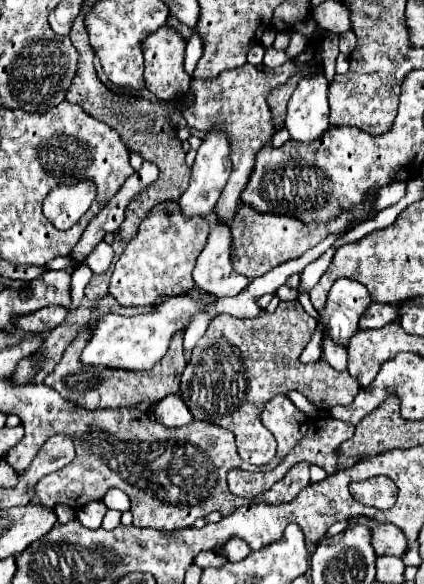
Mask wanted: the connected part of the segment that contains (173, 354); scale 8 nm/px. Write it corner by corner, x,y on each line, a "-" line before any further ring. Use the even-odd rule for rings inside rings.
104,295
96,307
94,313
90,317
90,321
78,331
76,339
70,343
70,347
64,351
62,361
56,365
56,369
44,379
44,383
52,389
56,389
66,401
72,401
84,409
116,409
116,407
136,407
140,411
148,411
154,403
158,403
160,399
178,393
180,389
180,375
186,367
186,359
184,359
184,349
182,349
182,337
184,333
178,331
172,337
172,343
164,355
164,359
160,359
160,363
156,363
156,367
152,367
152,371
112,371
108,367
84,367
80,363
80,351
84,351
86,343
88,343
88,327
92,327
92,323
96,323
96,319
100,319
100,315
108,315
108,313
118,313
118,315
140,315
140,313
148,313
152,311
152,305
148,307
120,307
116,303
116,299
112,299
112,295

